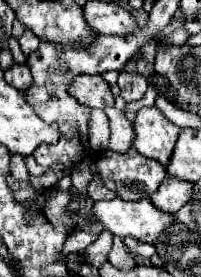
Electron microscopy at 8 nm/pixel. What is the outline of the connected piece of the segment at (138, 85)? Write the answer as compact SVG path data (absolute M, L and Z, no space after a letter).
M120 72L118 78L118 86L120 86L120 96L124 98L124 102L136 102L144 96L146 88L148 88L148 80L142 74L128 74L128 72Z

